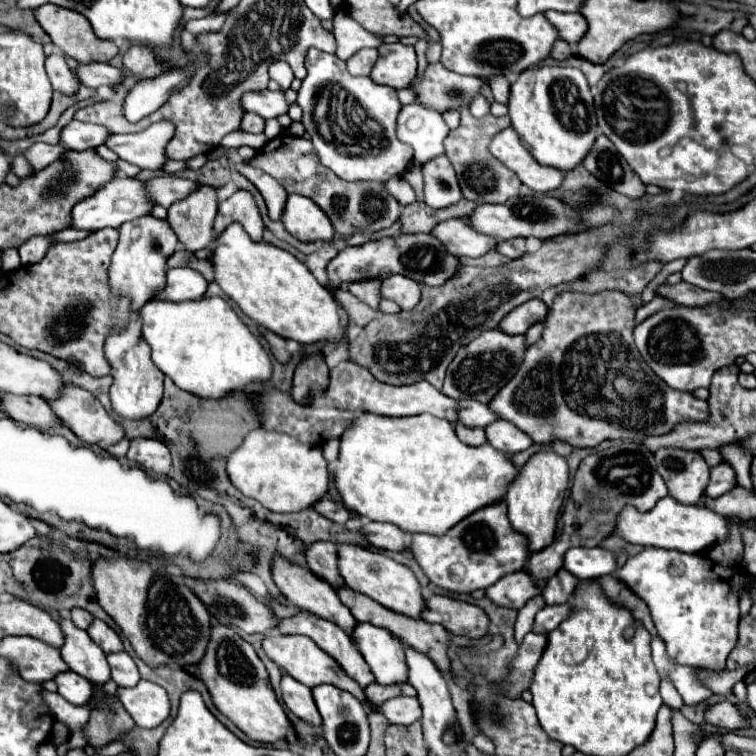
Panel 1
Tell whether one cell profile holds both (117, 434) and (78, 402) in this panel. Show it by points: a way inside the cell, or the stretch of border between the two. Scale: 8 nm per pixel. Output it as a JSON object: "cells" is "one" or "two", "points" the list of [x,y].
{"cells":"one","points":[[96,416]]}

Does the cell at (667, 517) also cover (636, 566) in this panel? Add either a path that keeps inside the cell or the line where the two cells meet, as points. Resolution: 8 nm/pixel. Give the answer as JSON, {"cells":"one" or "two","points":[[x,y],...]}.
{"cells":"two","points":[[643,547],[661,548],[664,550],[673,550],[686,554],[706,554]]}

